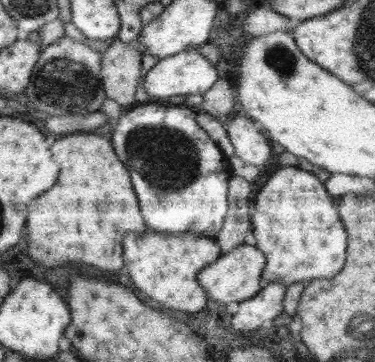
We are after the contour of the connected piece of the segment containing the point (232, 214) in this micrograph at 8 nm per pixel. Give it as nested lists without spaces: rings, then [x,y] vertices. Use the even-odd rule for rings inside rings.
[[[232,174],[228,181],[228,213],[221,232],[215,238],[221,252],[231,251],[245,244],[245,236],[252,231],[252,213],[257,185]]]

